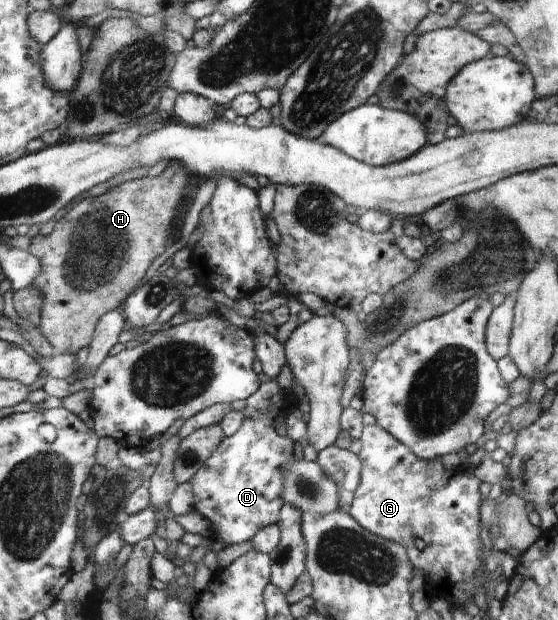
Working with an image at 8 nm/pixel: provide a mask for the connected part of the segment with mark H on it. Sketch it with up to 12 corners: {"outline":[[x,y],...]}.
{"outline":[[170,163],[31,237],[37,331],[91,345],[176,231]]}

